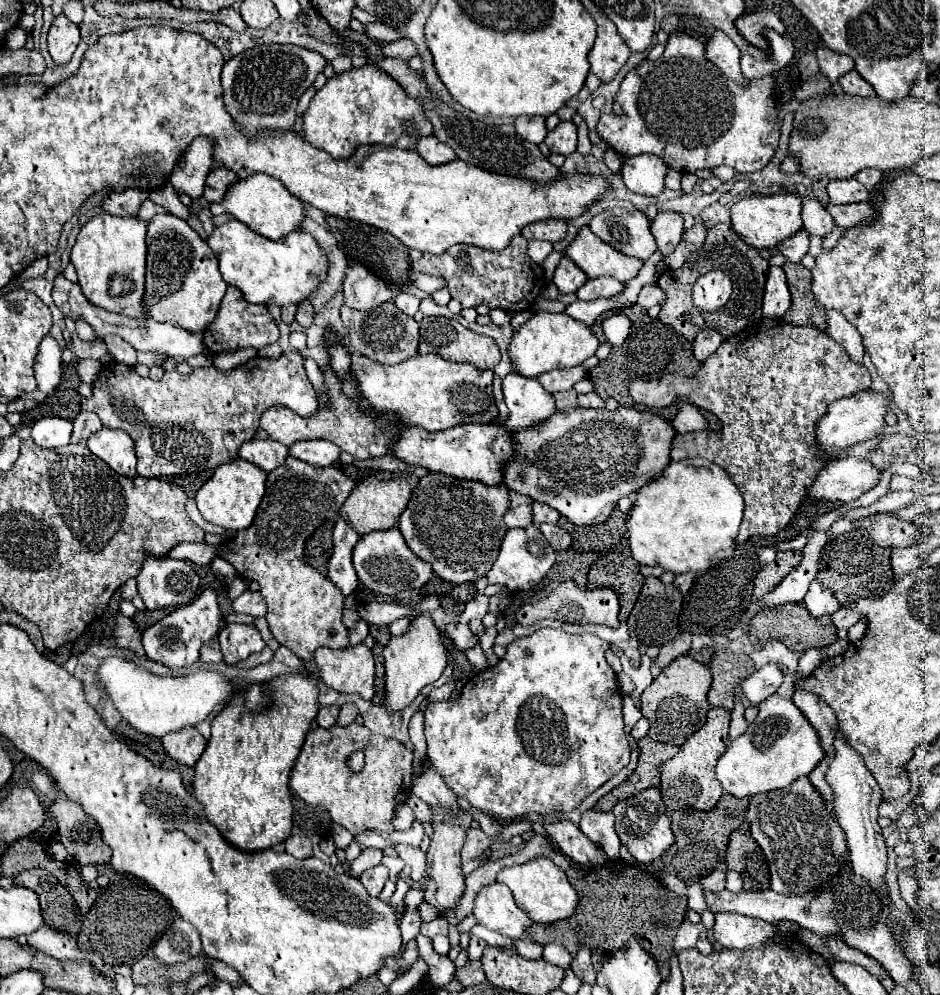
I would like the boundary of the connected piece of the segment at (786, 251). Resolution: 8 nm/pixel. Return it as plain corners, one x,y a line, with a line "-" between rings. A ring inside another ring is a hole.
800,230
796,236
786,238
778,244
778,250
788,262
800,262
802,256
808,252
808,232

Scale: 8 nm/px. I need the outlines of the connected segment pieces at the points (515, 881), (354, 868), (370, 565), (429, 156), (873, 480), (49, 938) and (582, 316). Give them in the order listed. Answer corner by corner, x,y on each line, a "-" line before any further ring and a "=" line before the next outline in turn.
536,858
523,864
505,867
497,876
497,882
506,884
512,894
516,904
534,920
534,922
556,922
572,916
576,904
578,904
578,894
570,886
566,874
554,866
552,860
548,858
=
376,848
362,850
362,854
350,864
350,876
352,878
360,878
364,870
378,866
380,860
382,860
382,850
376,850
=
398,528
370,532
364,538
360,538
356,548
354,548
352,562
354,562
354,568
358,572
358,580
368,590
380,592
384,596
402,596
402,594
416,592
434,576
432,566
428,562
422,562
418,556
414,556
408,550
=
426,136
426,138
420,138
418,146
416,146
416,152
428,162
428,164
448,164
452,160
456,160
456,152
452,152
452,148
448,148
444,142
436,140
436,136
=
832,458
806,488
808,500
852,502
880,480
880,470
858,458
=
42,926
40,930
32,932
26,938
28,938
30,946
38,948
40,952
44,952
48,956
54,956
58,960
86,960
94,964
98,970
102,970
105,976
111,978
111,969
108,971
100,954
80,952
78,946
76,946
76,940
68,934
62,934
62,932
56,932
52,928
=
616,294
612,298
600,298
600,300
594,300
594,302
576,300
570,306
566,306
566,314
584,322
586,326
592,326
598,320
598,316
602,316
604,312
618,310
620,308
620,298
622,298
622,294

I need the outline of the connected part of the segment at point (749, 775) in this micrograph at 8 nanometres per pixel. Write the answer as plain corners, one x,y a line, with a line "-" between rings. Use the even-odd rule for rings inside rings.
774,694
760,702
758,708
760,712
756,720
742,736
728,742
726,752
716,764
716,778
720,780
724,792
736,798
786,788
800,776
808,776
824,758
816,730
808,720
804,720
804,714
794,706
792,700

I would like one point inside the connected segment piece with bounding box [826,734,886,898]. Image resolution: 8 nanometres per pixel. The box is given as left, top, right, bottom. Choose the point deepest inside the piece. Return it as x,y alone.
857,799

